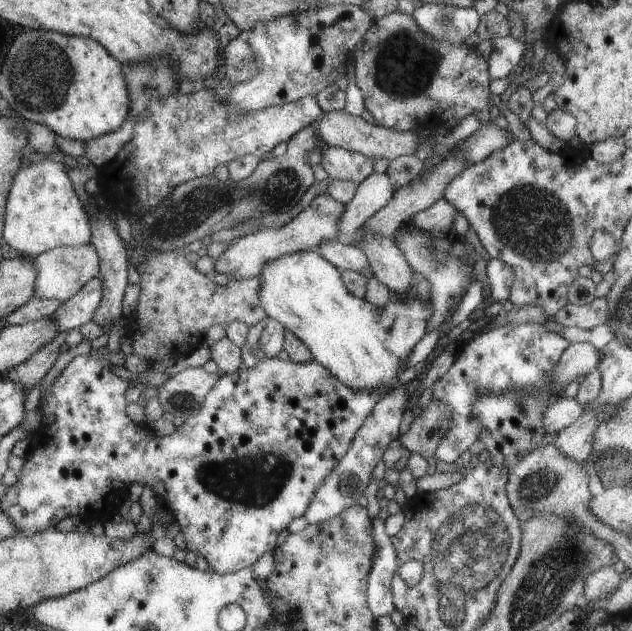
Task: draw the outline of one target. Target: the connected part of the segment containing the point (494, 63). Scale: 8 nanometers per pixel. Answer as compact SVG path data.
M510 35L491 41L491 54L486 56L490 66L490 78L505 78L519 64L525 53L525 42Z

